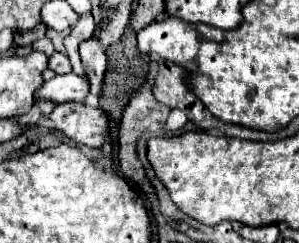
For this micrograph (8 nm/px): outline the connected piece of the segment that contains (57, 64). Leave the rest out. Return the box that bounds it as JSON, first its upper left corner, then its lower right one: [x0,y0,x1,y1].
[48,52,72,74]

